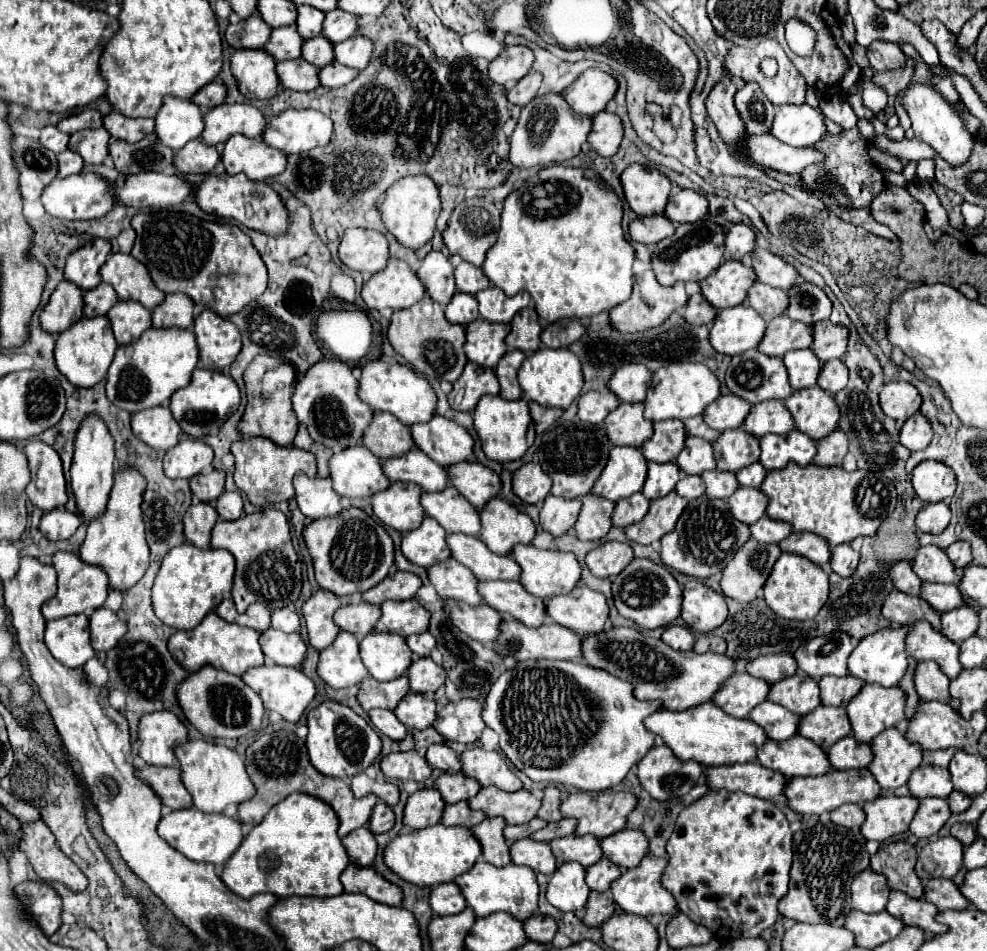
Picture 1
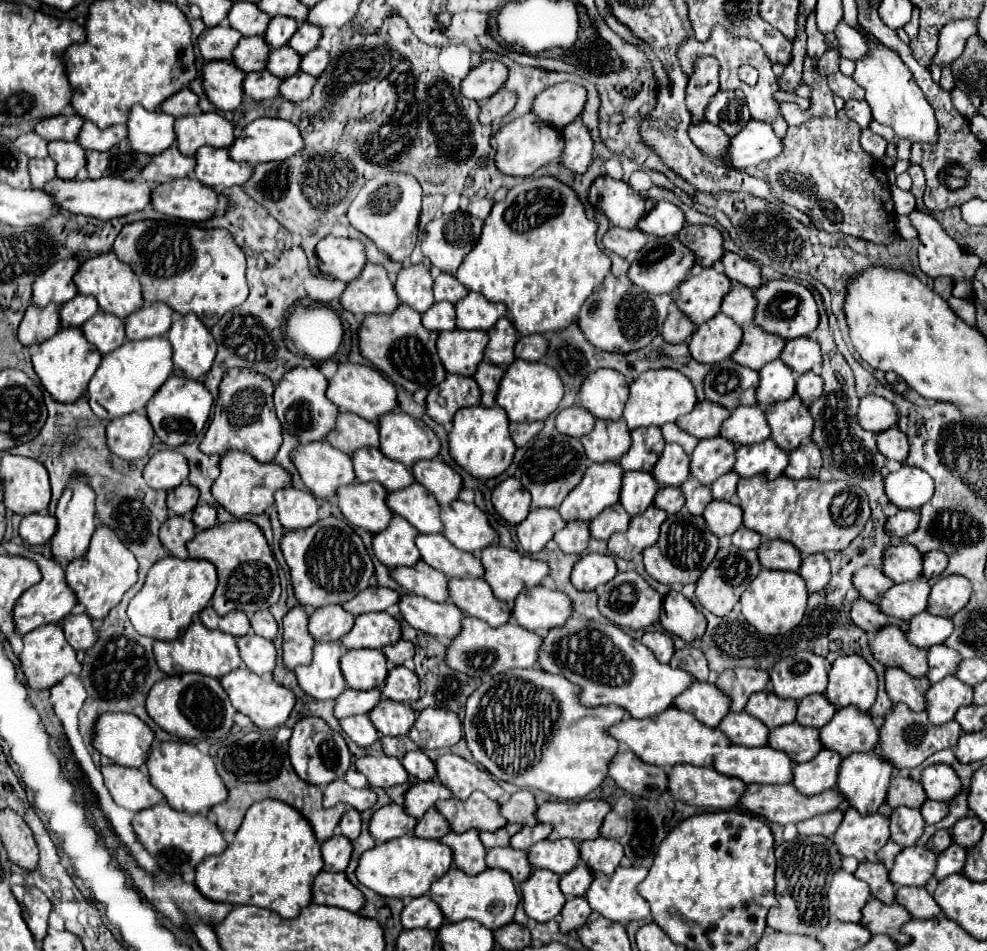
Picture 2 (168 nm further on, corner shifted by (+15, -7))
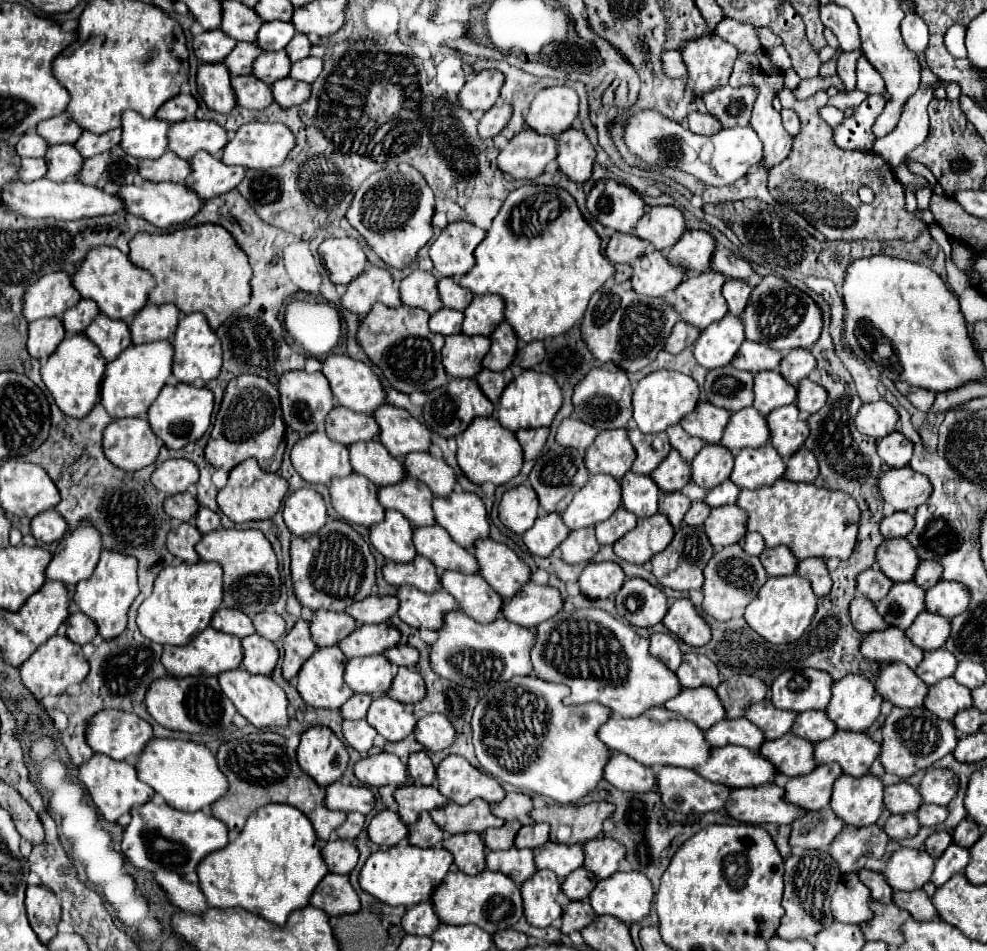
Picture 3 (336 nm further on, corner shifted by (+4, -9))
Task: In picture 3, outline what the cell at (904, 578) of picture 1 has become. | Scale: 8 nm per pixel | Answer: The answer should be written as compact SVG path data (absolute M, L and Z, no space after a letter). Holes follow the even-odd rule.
M867 569L857 577L857 591L873 603L881 601L887 595L887 589L891 589L891 585L893 581L885 577L879 569Z

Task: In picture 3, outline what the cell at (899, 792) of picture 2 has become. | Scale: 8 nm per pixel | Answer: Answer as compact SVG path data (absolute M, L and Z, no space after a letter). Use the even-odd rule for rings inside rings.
M901 781L895 785L889 785L885 789L885 807L891 813L915 813L919 805L923 803L919 789L915 789L911 783Z

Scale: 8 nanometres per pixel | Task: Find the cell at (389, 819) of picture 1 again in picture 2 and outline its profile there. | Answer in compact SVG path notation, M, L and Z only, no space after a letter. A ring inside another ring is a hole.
M348 809L340 823L338 823L338 829L344 837L348 837L350 841L354 841L358 835L360 835L360 813L356 809Z

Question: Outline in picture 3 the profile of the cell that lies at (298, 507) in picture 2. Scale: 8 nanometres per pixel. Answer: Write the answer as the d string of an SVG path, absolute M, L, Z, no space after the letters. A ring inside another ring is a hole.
M299 489L287 497L283 519L293 535L315 535L327 523L325 501L315 489Z

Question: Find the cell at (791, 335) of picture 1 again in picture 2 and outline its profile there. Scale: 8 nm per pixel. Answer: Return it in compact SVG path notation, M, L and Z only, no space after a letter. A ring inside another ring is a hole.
M750 325L744 331L740 347L734 351L732 359L744 367L750 367L754 371L760 371L766 363L780 357L780 351L784 349L784 343L778 335L768 335L766 331L760 331L760 327Z

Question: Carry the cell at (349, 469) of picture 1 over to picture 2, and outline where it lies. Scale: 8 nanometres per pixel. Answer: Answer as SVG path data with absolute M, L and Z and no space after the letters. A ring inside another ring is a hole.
M326 441L298 445L296 451L290 453L290 459L308 491L318 499L332 497L336 487L356 481L352 459Z

